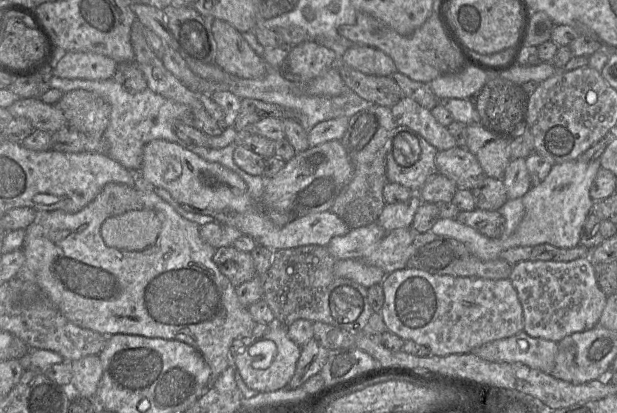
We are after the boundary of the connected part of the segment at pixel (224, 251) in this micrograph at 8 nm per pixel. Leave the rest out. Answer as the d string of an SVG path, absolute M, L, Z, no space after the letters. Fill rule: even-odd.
M233 245L217 248L213 261L235 287L257 275L250 252L240 251Z

